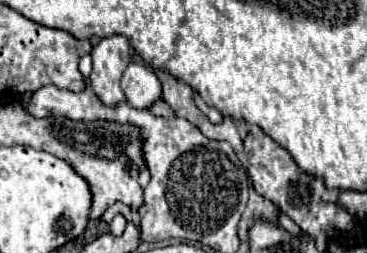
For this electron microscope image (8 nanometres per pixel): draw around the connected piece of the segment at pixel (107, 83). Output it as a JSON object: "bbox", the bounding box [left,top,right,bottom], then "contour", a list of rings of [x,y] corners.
{"bbox":[92,35,130,107],"contour":[[[122,35],[106,37],[92,49],[92,89],[106,107],[126,101],[120,79],[130,59],[130,43]]]}

